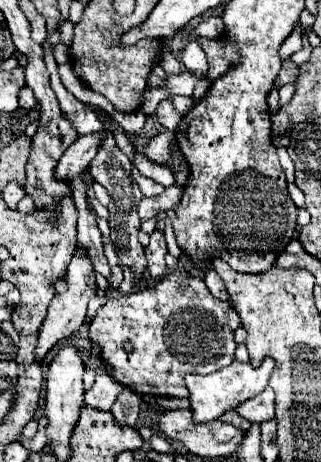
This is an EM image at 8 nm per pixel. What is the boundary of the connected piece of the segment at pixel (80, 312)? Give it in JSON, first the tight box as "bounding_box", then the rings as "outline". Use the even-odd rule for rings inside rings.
{"bounding_box":[37,247,97,359],"outline":[[[77,247],[75,249],[75,255],[67,267],[67,275],[63,277],[65,283],[67,283],[67,291],[63,293],[57,293],[53,299],[51,299],[51,305],[49,305],[49,311],[47,311],[47,317],[41,325],[41,331],[39,331],[39,343],[37,343],[37,359],[43,359],[47,355],[47,351],[63,337],[71,337],[85,321],[87,317],[87,305],[89,301],[97,295],[97,281],[95,281],[95,269],[93,269],[93,263],[89,259],[89,253],[87,249],[83,247]]]}

